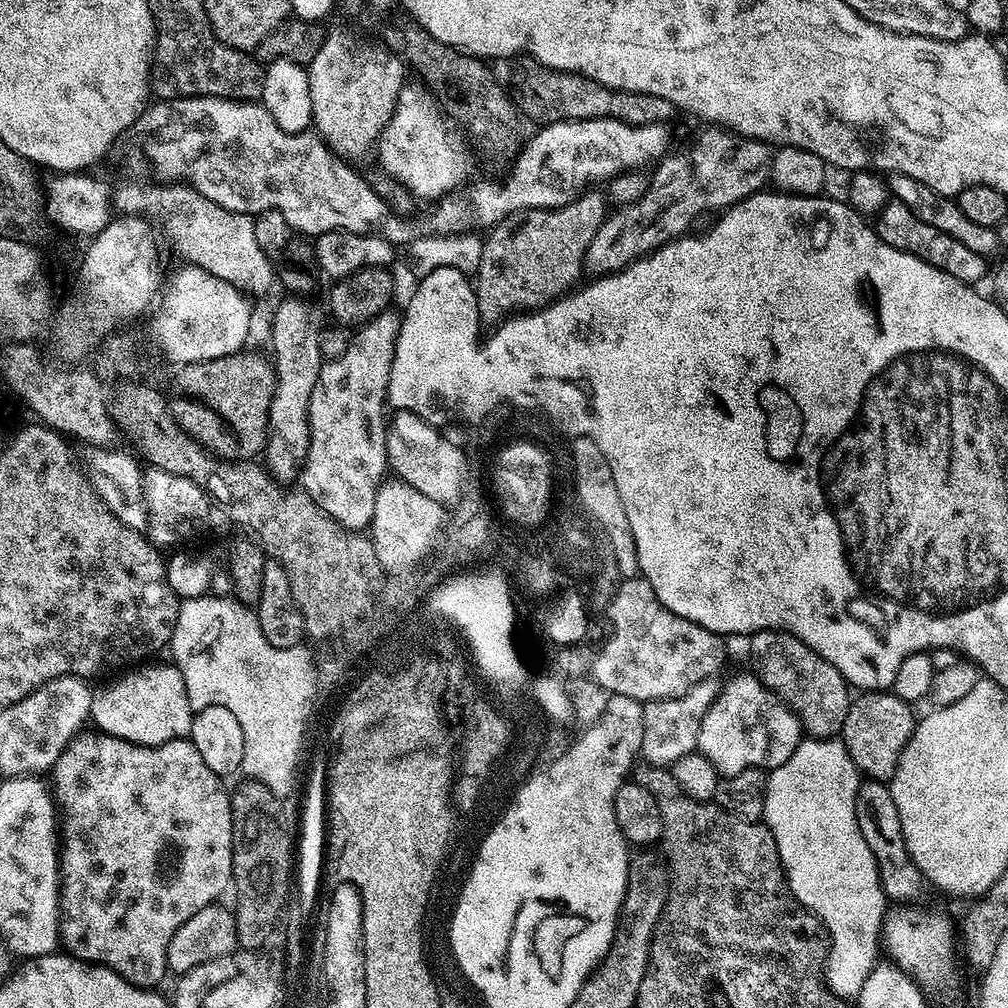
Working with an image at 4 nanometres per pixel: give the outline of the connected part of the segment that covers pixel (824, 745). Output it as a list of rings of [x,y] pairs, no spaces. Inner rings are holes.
[[[806,738],[782,766],[771,769],[764,803],[763,823],[776,839],[780,863],[788,877],[788,889],[801,906],[820,919],[828,933],[828,958],[824,966],[828,990],[845,998],[860,995],[862,982],[866,982],[870,970],[878,963],[876,951],[882,948],[882,929],[886,919],[886,899],[879,884],[878,866],[866,839],[859,832],[855,812],[861,783],[861,773],[841,739]]]

